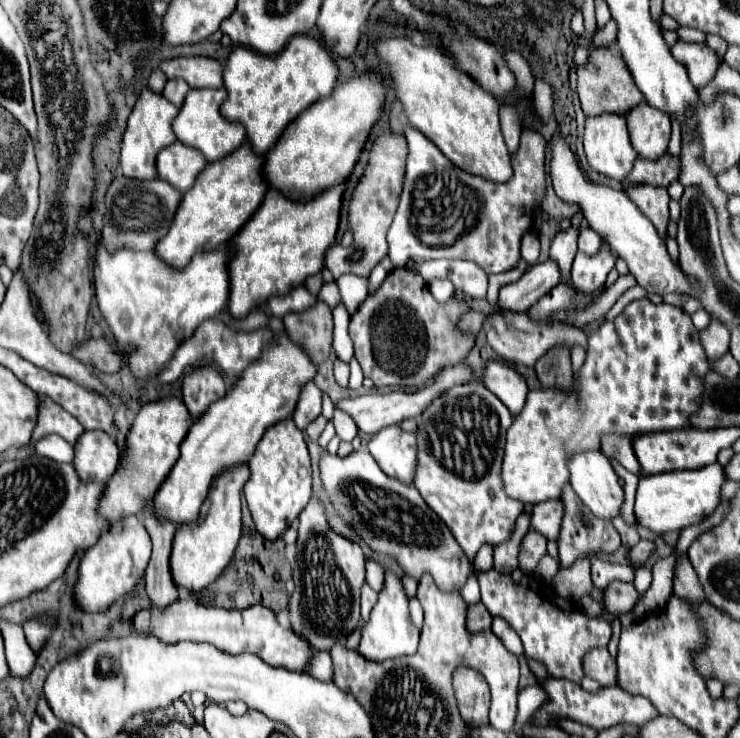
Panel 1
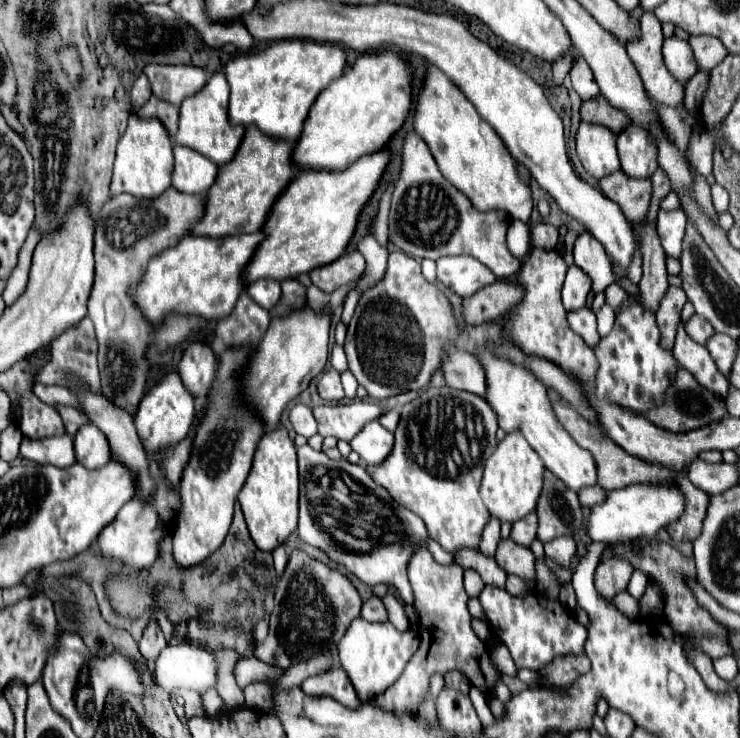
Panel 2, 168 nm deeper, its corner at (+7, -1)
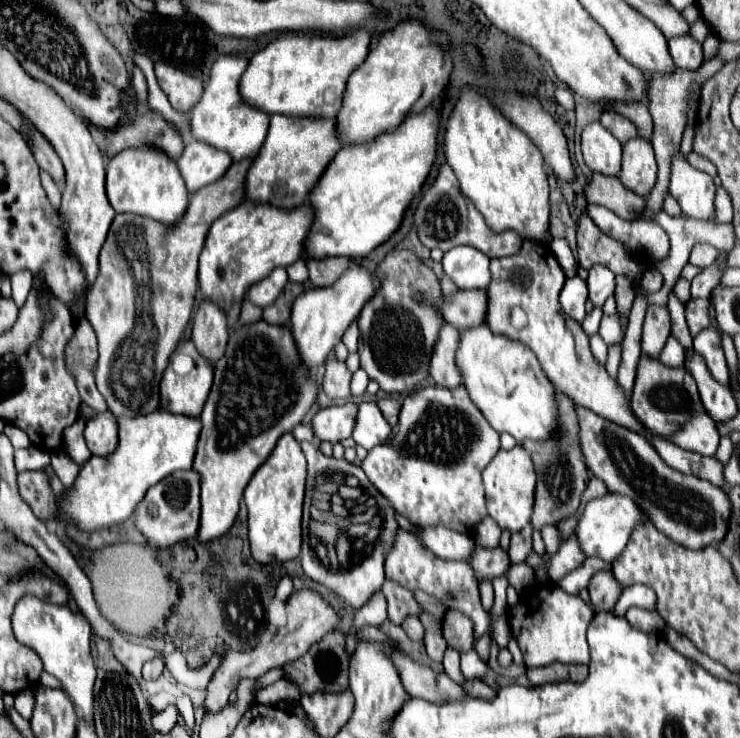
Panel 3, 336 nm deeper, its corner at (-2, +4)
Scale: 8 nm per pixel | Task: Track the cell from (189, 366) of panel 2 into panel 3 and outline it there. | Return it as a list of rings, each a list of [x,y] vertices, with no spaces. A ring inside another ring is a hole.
[[[204,299],[192,325],[192,343],[196,345],[198,353],[214,365],[226,349],[228,343],[228,327],[226,327],[226,313],[220,311],[212,301]]]

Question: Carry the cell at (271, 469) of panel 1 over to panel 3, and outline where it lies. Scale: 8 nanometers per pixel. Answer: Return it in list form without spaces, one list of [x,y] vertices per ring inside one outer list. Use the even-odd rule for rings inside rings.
[[[284,433],[272,455],[260,465],[252,475],[244,501],[248,507],[248,539],[252,557],[258,563],[288,561],[300,555],[302,533],[302,501],[304,501],[304,483],[307,477],[307,461],[292,433]]]

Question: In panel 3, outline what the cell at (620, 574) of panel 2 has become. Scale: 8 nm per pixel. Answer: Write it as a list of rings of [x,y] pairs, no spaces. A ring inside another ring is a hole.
[[[598,571],[588,585],[590,597],[592,597],[592,607],[594,611],[610,611],[616,605],[616,599],[622,593],[620,583],[616,583],[616,577],[612,575],[612,571]]]

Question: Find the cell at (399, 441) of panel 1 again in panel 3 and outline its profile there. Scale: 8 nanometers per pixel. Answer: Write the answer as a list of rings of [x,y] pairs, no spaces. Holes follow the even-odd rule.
[[[360,403],[360,415],[356,417],[356,429],[352,433],[352,439],[356,441],[356,445],[362,445],[364,449],[370,451],[372,447],[386,443],[390,433],[392,433],[392,427],[384,419],[378,405]]]

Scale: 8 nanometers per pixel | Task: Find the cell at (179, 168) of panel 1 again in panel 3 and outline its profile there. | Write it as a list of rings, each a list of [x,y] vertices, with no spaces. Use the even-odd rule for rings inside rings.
[[[196,139],[186,143],[184,153],[178,159],[178,167],[186,181],[188,193],[218,181],[230,165],[232,157],[228,153],[216,151],[214,147],[208,147],[208,143],[198,143]]]

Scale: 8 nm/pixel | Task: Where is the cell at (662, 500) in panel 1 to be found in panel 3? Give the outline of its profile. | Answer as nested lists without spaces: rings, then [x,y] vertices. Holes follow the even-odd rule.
[[[606,493],[604,497],[592,499],[586,505],[584,515],[578,521],[576,533],[578,533],[578,539],[580,539],[580,545],[582,545],[584,553],[588,557],[600,557],[606,563],[612,563],[620,555],[620,551],[626,547],[632,531],[640,523],[644,523],[646,519],[648,519],[646,511],[636,501],[632,501],[630,497],[620,495],[620,493]]]

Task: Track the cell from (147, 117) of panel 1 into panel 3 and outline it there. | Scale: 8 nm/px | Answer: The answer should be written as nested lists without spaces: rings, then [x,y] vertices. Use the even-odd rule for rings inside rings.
[[[150,143],[124,149],[110,159],[106,167],[106,195],[116,213],[138,213],[172,225],[182,217],[188,205],[186,183],[180,177],[176,161],[170,159],[162,149],[148,145]]]

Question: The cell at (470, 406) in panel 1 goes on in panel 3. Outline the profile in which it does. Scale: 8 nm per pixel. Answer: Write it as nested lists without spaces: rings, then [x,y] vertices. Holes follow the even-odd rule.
[[[440,385],[424,387],[410,393],[400,409],[400,421],[392,429],[388,443],[368,451],[360,467],[366,471],[372,485],[388,497],[394,509],[418,527],[448,527],[456,531],[470,531],[488,515],[484,503],[482,471],[500,449],[500,433],[490,427],[480,409],[470,399],[464,387],[446,389]]]

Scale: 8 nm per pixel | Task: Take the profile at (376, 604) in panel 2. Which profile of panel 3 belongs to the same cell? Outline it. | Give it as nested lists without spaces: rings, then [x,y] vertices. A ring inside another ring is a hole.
[[[386,579],[384,585],[382,585],[382,593],[384,593],[386,601],[388,601],[388,619],[394,625],[402,625],[404,617],[418,615],[422,611],[422,607],[412,597],[412,591],[398,585],[396,581]]]

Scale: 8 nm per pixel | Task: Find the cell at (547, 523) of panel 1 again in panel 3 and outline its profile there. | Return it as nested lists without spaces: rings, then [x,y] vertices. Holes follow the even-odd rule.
[[[528,525],[522,531],[512,535],[510,549],[508,549],[512,563],[522,563],[528,557],[528,553],[532,551],[532,531],[534,531],[534,527]]]

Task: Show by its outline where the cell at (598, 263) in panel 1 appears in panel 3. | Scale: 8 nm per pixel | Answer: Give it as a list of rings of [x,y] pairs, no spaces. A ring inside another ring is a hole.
[[[574,275],[572,279],[566,281],[562,293],[560,293],[560,303],[562,303],[562,311],[564,315],[570,315],[576,321],[584,321],[586,317],[586,299],[588,299],[588,283]]]

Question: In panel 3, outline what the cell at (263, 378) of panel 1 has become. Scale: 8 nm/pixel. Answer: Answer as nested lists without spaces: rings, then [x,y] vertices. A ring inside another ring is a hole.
[[[352,259],[348,271],[334,285],[304,291],[294,301],[292,315],[290,315],[290,331],[296,341],[300,361],[306,369],[316,369],[326,363],[328,353],[342,339],[346,327],[358,317],[364,303],[374,295],[376,287],[378,287],[376,277],[372,273],[368,273],[366,269],[362,269],[356,259]]]

